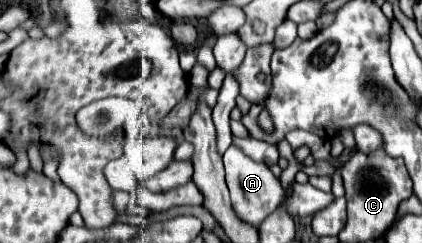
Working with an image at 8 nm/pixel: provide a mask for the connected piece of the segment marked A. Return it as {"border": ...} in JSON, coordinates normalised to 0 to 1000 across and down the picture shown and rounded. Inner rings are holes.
{"border":[[[545,605],[531,638],[531,695],[536,695],[536,761],[545,778],[545,819],[559,885],[592,918],[616,926],[673,819],[673,778],[664,745],[649,728],[649,712],[626,671],[597,663],[588,638],[578,638],[564,605]]]}

